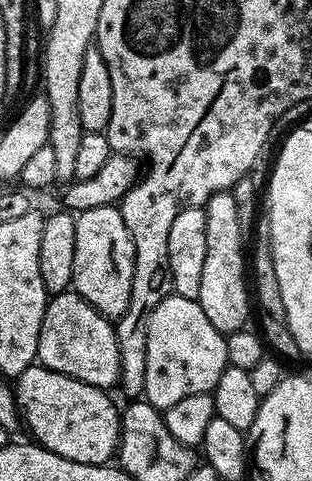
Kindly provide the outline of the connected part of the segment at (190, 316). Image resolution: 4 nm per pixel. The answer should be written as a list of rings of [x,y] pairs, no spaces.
[[[172,293],[149,313],[143,386],[146,402],[165,409],[177,405],[184,397],[193,397],[193,393],[214,392],[217,381],[221,381],[221,373],[228,366],[227,340],[213,329],[198,299]]]

